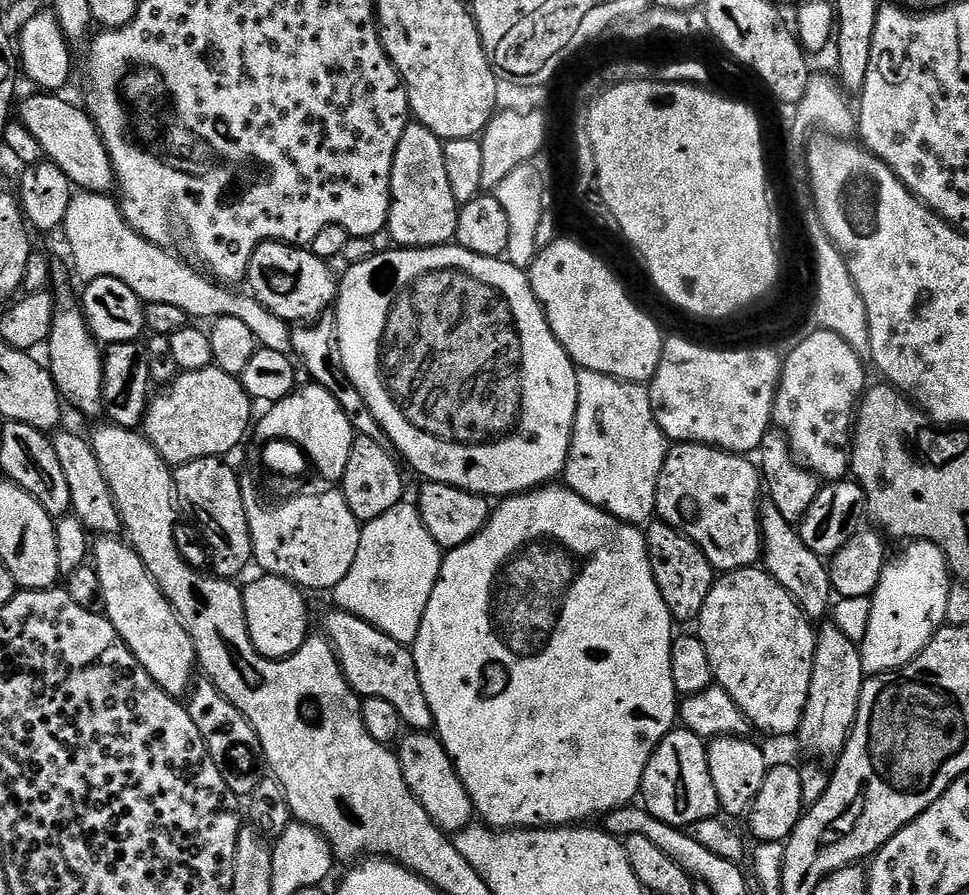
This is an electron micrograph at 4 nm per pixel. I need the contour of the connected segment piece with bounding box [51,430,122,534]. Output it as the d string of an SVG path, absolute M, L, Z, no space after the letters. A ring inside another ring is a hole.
M57 431L51 437L51 441L54 454L58 454L58 463L62 465L62 470L66 473L66 482L70 486L72 512L84 523L89 533L119 533L122 528L120 511L116 508L112 491L106 482L106 474L102 474L102 466L98 466L98 454L94 454L91 439L87 435L79 436L76 432L64 431Z

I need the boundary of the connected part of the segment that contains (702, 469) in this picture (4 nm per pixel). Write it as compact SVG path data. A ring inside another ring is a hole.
M673 443L657 482L655 515L697 544L720 574L753 567L762 556L760 472L748 460L747 455L723 452L709 444Z

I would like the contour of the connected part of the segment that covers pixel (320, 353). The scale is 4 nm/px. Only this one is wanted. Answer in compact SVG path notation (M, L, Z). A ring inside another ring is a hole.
M325 314L311 326L296 326L292 328L292 351L291 355L298 361L299 367L309 372L311 383L322 386L330 394L334 394L338 406L346 410L346 414L352 423L352 431L357 436L365 436L375 442L376 445L386 449L392 448L392 439L385 434L382 426L370 414L362 394L358 394L358 386L350 382L346 370L340 361L340 349L336 345L336 318L335 315ZM297 356L297 357L296 357ZM300 359L300 360L299 360ZM304 367L304 368L303 368Z

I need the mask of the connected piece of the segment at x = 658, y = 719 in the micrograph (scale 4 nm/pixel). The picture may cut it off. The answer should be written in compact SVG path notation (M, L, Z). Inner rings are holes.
M541 486L530 492L522 492L519 496L509 496L501 499L500 504L491 509L488 521L483 530L470 542L462 546L451 549L443 557L440 566L440 577L430 594L430 602L426 606L426 614L422 614L422 626L418 630L416 643L411 645L412 657L418 666L418 678L422 682L422 690L426 694L426 702L432 711L434 721L434 732L444 744L444 749L448 752L448 757L452 759L452 764L456 767L458 778L462 786L466 786L466 794L470 794L475 815L487 827L497 830L507 830L510 828L562 828L565 826L576 826L581 822L588 822L591 816L603 818L609 812L619 808L629 807L633 803L632 799L640 796L640 783L644 777L646 766L650 762L652 752L666 738L666 734L671 732L678 724L678 693L674 686L674 670L670 670L670 654L672 653L672 642L674 639L674 621L662 594L658 590L658 582L652 573L652 563L648 557L648 541L645 533L635 524L627 524L612 516L608 512L597 508L590 502L583 500L576 492L567 486Z

